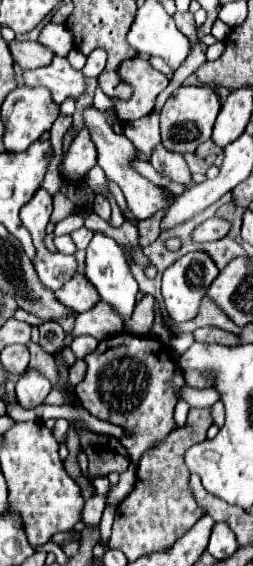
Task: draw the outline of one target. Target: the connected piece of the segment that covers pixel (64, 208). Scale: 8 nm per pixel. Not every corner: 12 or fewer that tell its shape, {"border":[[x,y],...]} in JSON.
{"border":[[54,195],[50,222],[57,223],[72,213],[72,203]]}

